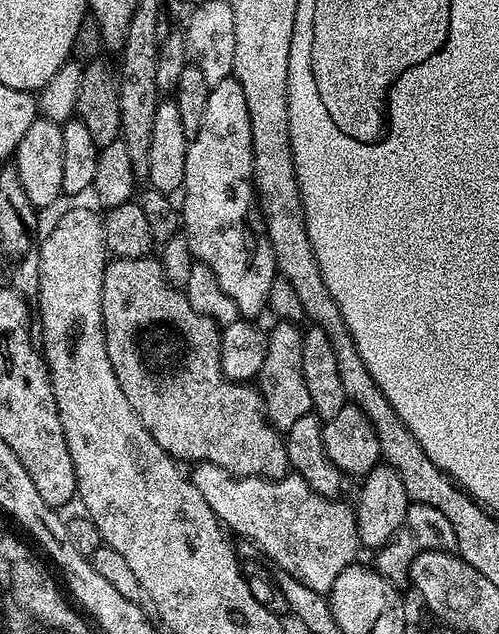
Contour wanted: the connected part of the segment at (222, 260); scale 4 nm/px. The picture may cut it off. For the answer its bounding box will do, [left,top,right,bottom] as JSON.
[181,75,277,289]

